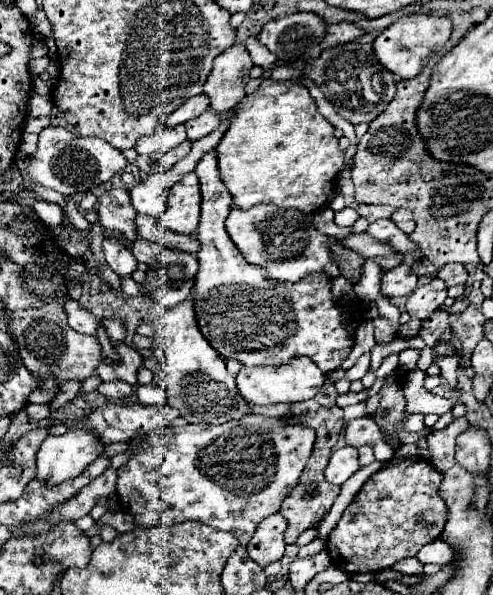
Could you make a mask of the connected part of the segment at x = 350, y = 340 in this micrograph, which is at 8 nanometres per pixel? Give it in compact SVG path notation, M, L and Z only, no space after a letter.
M215 151L201 159L195 173L201 181L203 203L197 229L201 251L197 253L199 271L193 285L193 305L203 337L223 359L237 359L247 367L281 365L307 355L325 375L339 369L355 343L349 323L357 315L349 303L333 299L333 279L317 273L297 283L275 281L269 279L265 269L247 263L225 229L225 219L231 211L231 193L219 177Z

